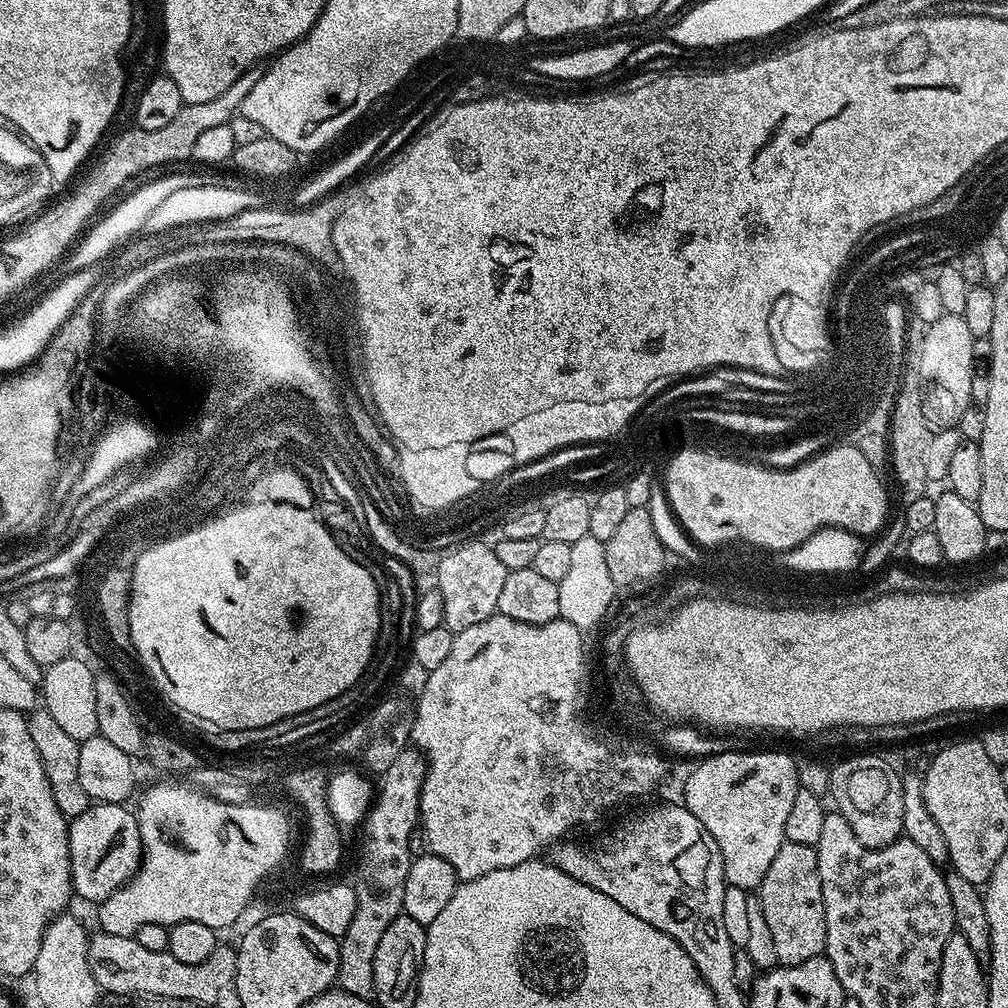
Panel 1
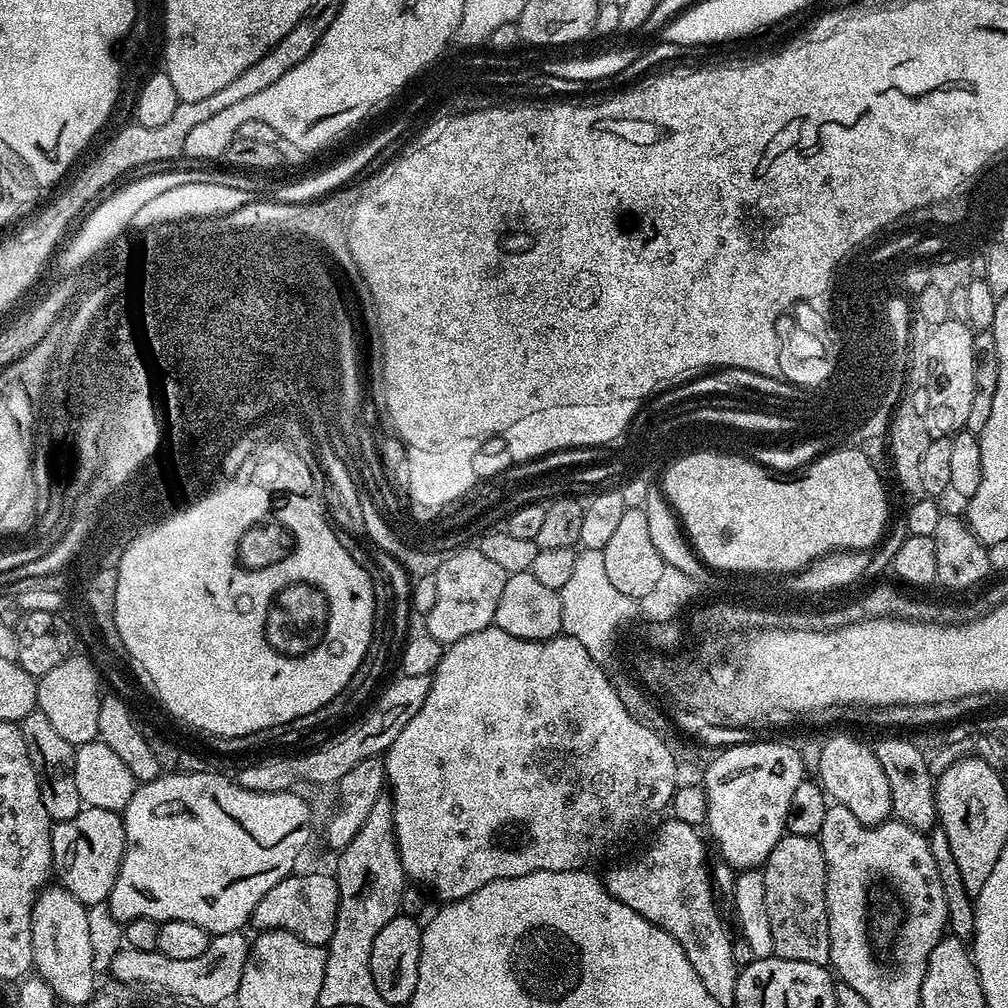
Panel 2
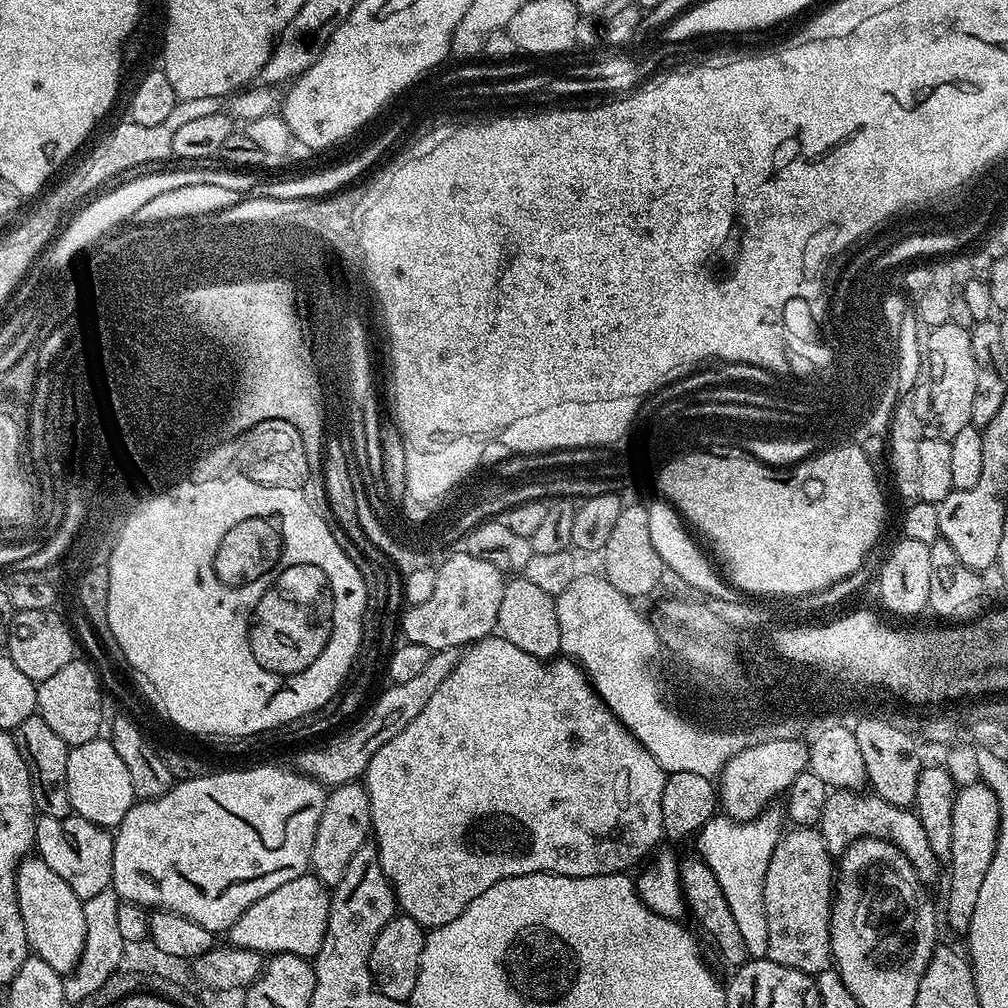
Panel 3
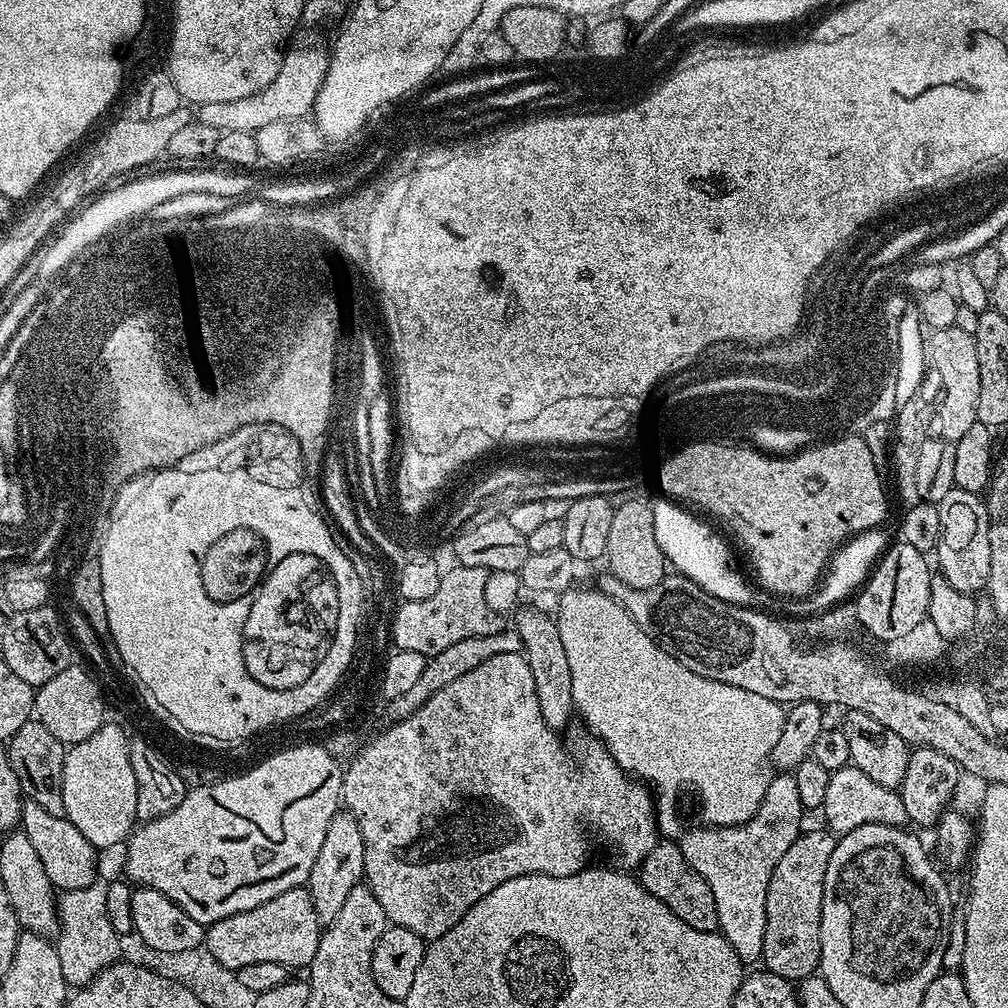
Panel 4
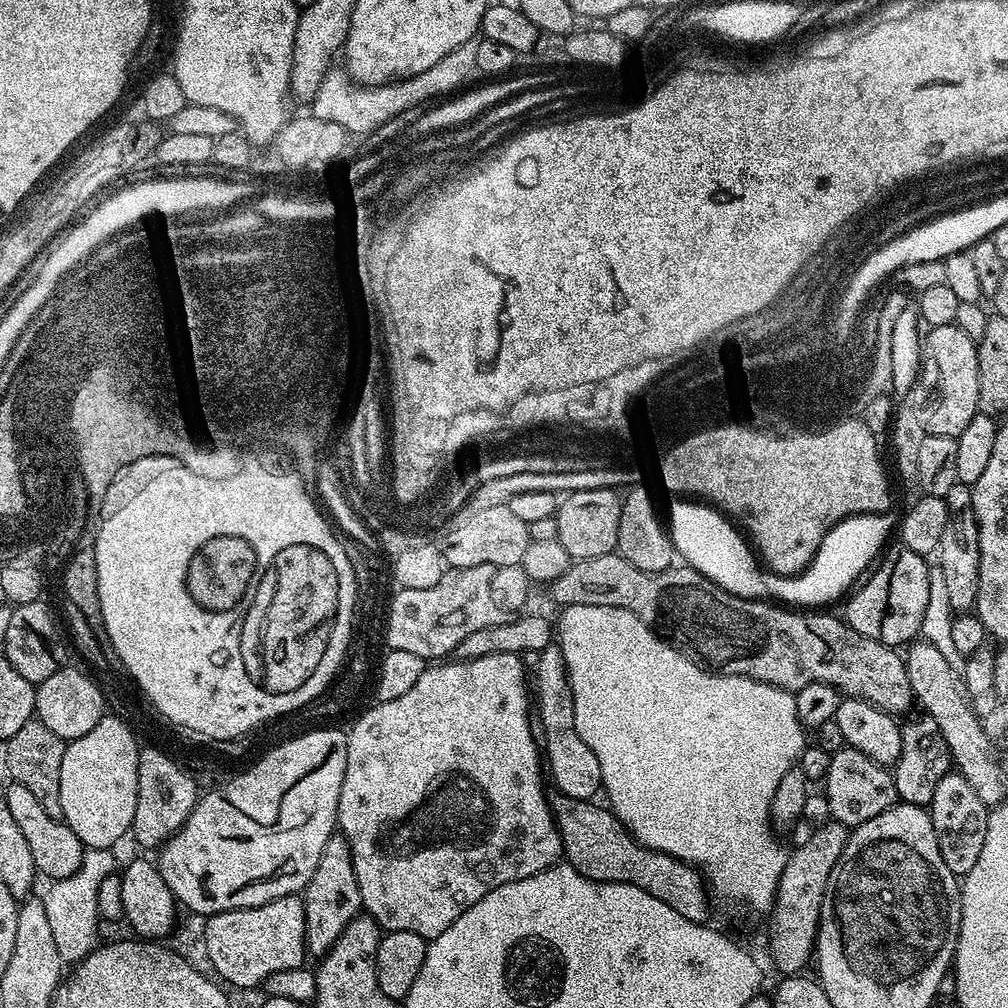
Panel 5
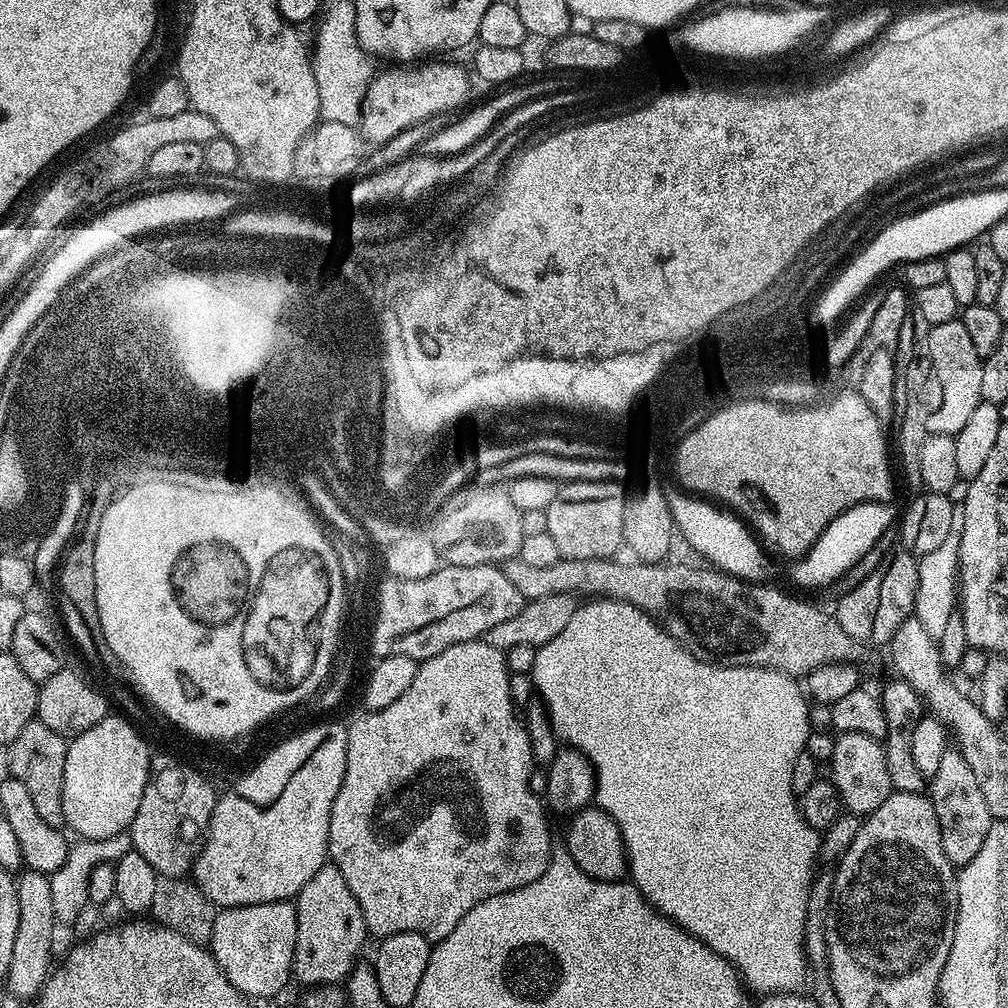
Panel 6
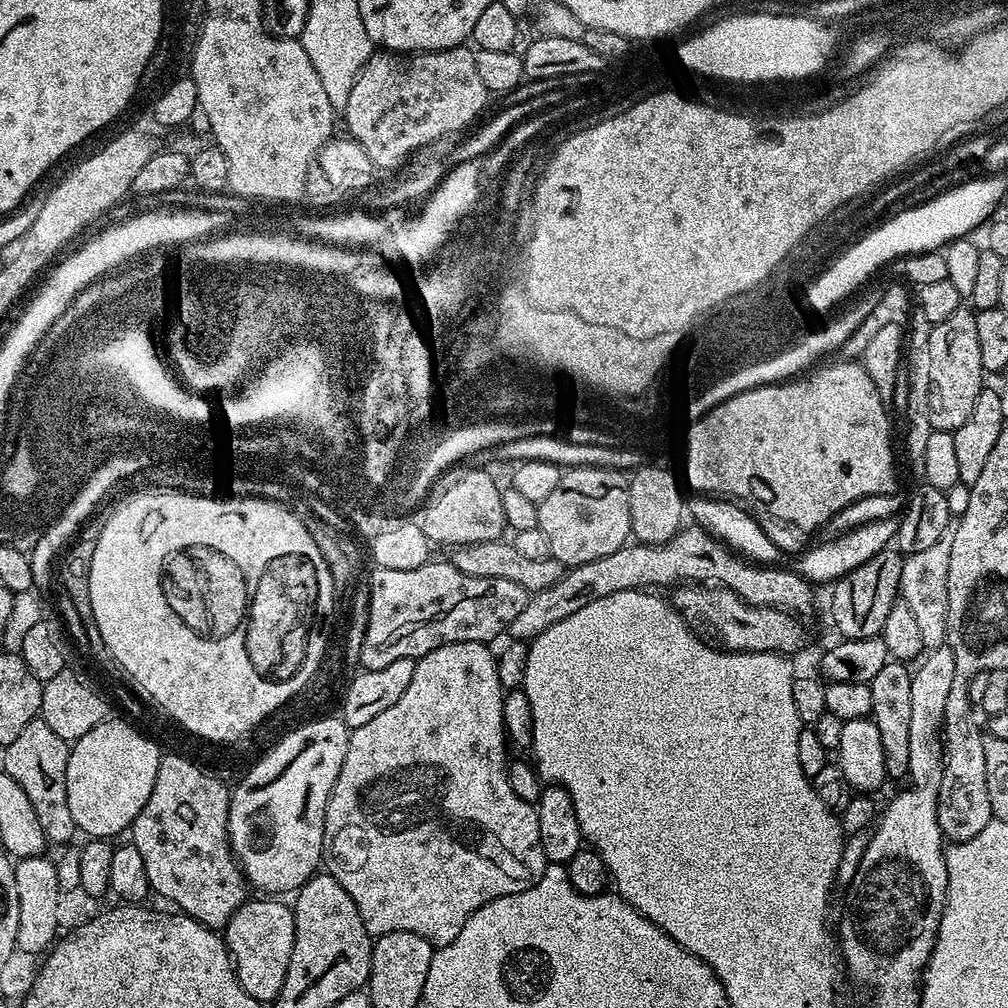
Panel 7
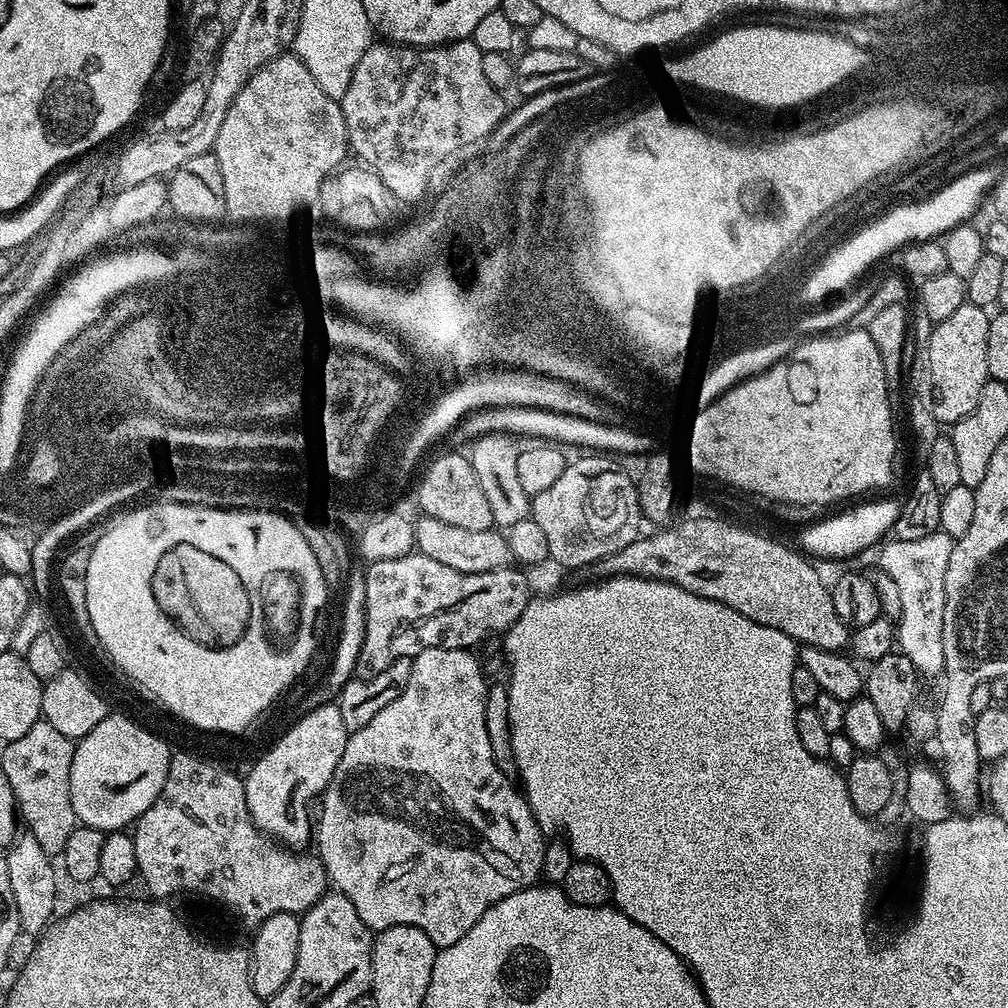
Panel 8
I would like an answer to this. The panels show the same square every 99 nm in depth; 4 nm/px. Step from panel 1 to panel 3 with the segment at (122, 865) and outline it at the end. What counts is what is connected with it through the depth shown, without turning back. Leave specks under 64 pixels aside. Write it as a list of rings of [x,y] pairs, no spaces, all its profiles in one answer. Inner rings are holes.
[[[70,814],[66,818],[40,816],[36,821],[35,851],[55,870],[80,900],[86,901],[106,890],[112,883],[112,842],[114,836],[86,818]]]

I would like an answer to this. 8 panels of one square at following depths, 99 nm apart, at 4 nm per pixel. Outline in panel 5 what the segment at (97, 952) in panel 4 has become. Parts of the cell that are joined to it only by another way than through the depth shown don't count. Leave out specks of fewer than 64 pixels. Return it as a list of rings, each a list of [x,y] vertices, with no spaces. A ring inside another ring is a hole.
[[[90,848],[85,849],[82,866],[78,868],[68,878],[51,881],[47,886],[45,894],[42,894],[41,900],[46,909],[46,918],[49,919],[50,931],[53,933],[54,946],[58,949],[59,958],[65,964],[77,964],[84,960],[85,957],[93,951],[100,940],[100,919],[98,912],[98,889],[99,883],[107,874],[114,872],[117,869],[115,853],[107,848]]]

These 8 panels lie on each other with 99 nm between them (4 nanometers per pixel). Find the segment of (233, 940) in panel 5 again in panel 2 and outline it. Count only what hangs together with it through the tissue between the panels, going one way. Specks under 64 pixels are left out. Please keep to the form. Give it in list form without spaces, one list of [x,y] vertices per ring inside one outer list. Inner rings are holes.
[[[308,872],[305,876],[299,876],[299,874],[293,874],[287,876],[282,882],[278,882],[278,886],[274,886],[274,890],[266,890],[266,894],[262,898],[262,902],[258,902],[258,906],[252,912],[252,919],[250,921],[251,927],[256,927],[256,930],[267,930],[270,928],[285,928],[287,932],[292,932],[298,938],[302,938],[306,942],[311,944],[318,944],[326,946],[330,942],[330,938],[334,934],[334,922],[338,918],[338,886],[336,885],[335,875],[329,874],[328,876],[324,872]]]

